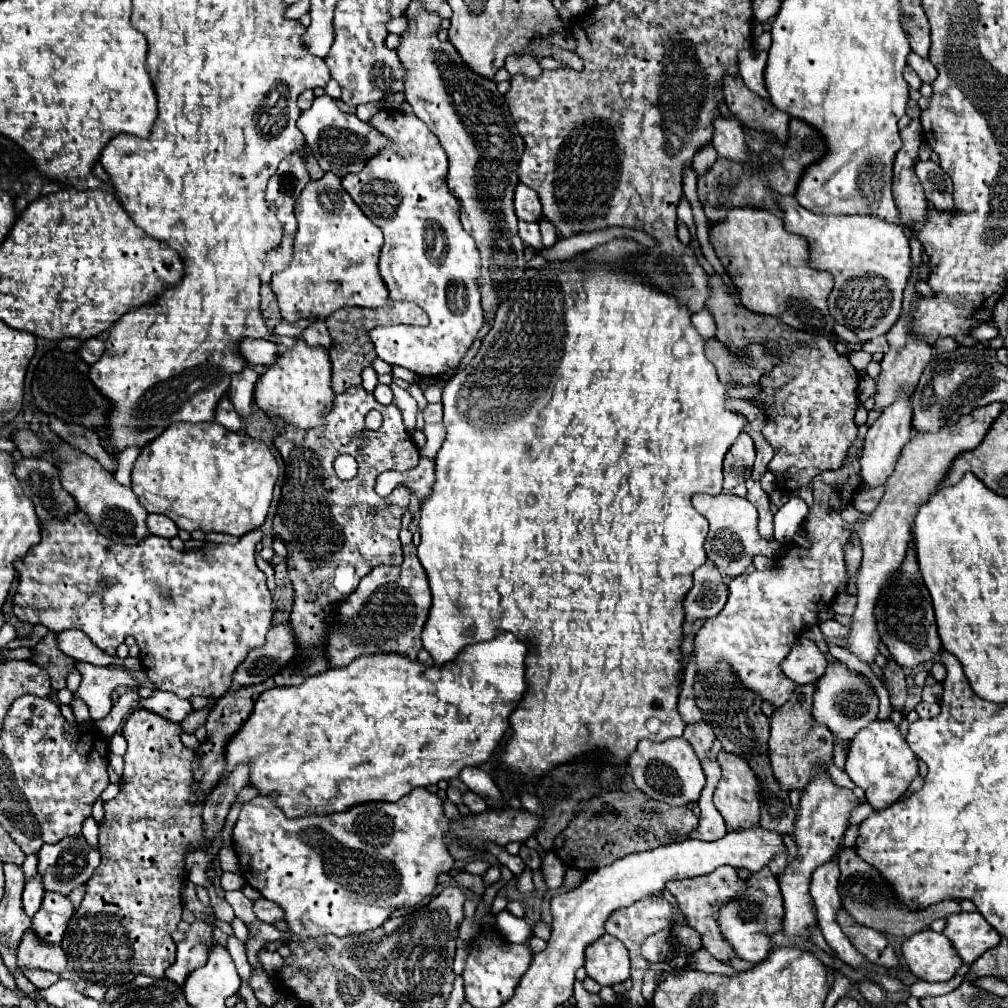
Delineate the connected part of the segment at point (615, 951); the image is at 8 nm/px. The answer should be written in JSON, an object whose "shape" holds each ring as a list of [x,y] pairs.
{"shape":[[[604,934],[584,952],[584,968],[600,986],[614,986],[630,978],[628,950],[614,936]]]}

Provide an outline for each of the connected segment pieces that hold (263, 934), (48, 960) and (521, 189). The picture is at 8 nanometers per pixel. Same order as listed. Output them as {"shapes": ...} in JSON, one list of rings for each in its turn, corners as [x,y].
{"shapes":[[[[254,922],[248,926],[248,942],[246,942],[246,953],[248,961],[254,970],[262,970],[257,959],[258,950],[262,950],[268,942],[287,941],[293,937],[290,931],[276,930],[272,924]]],[[[32,930],[24,934],[24,940],[20,942],[18,948],[18,968],[38,968],[54,974],[62,974],[66,970],[66,956],[62,952],[60,944],[40,944],[34,936]]],[[[518,184],[514,192],[514,208],[516,208],[516,216],[526,222],[538,222],[542,214],[542,206],[536,192],[526,184]]]]}

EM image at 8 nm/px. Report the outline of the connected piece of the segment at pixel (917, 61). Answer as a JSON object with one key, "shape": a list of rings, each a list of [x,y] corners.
{"shape":[[[910,52],[910,56],[908,56],[908,64],[914,68],[914,72],[916,72],[916,74],[920,76],[920,80],[926,82],[926,84],[932,84],[932,82],[936,80],[936,76],[938,76],[938,72],[936,72],[936,68],[932,66],[932,62],[916,56],[914,52]]]}

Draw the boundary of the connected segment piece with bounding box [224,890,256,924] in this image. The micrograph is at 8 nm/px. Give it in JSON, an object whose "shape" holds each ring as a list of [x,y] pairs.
{"shape":[[[236,890],[236,892],[226,892],[226,902],[234,908],[234,914],[238,916],[238,918],[242,918],[246,924],[250,924],[250,922],[254,922],[256,920],[256,914],[252,912],[252,900],[248,900],[240,890]]]}

